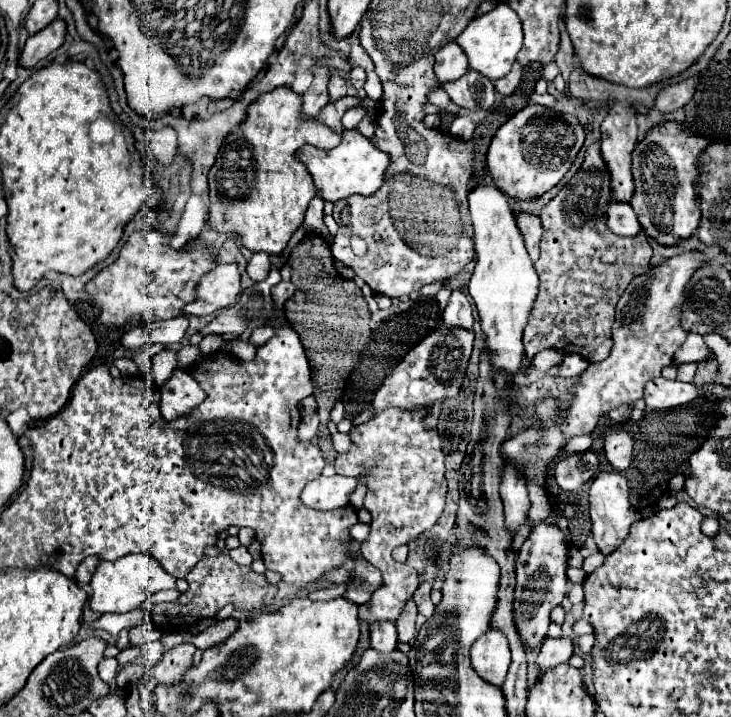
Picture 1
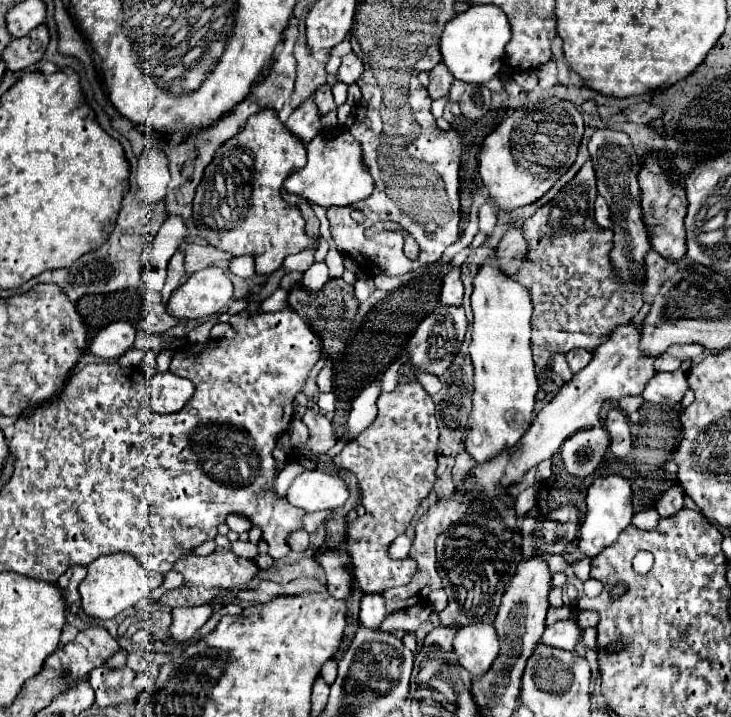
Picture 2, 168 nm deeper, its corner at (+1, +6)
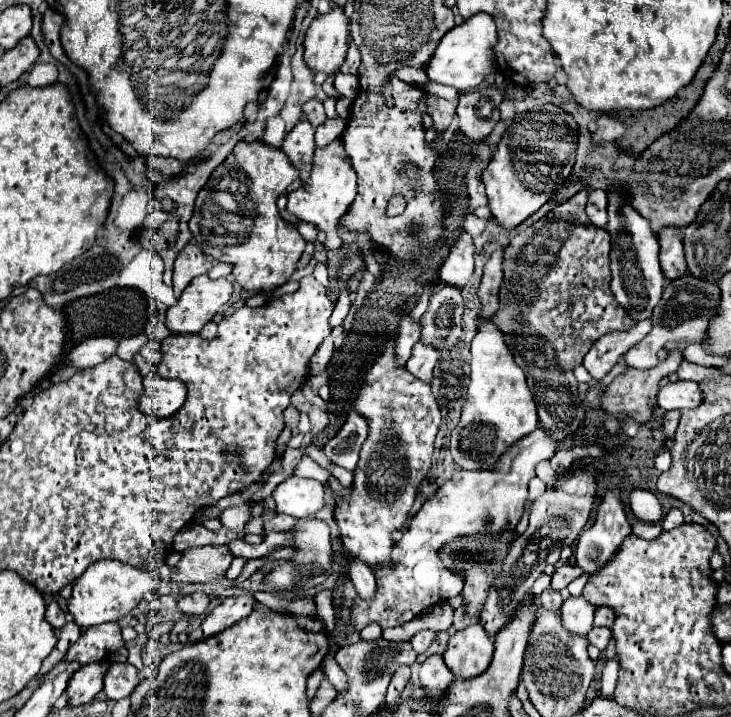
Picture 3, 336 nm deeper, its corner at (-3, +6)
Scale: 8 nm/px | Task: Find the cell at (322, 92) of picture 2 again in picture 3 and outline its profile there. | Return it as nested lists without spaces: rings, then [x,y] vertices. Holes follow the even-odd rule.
[[[312,99],[312,101],[306,101],[302,111],[304,111],[304,119],[306,119],[306,121],[310,121],[314,127],[318,127],[318,125],[322,125],[322,123],[326,121],[324,105],[322,105],[320,101],[316,101],[316,99]]]

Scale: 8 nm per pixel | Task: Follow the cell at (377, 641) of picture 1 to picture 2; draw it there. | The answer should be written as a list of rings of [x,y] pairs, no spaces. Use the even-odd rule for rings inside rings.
[[[364,595],[362,605],[360,605],[360,623],[366,629],[378,629],[382,621],[386,619],[386,607],[384,607],[384,597],[382,595]]]

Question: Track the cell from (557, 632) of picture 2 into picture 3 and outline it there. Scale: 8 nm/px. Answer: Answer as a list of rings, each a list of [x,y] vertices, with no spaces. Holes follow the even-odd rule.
[[[582,595],[568,597],[564,601],[564,605],[562,605],[562,621],[564,621],[564,627],[570,633],[588,635],[588,631],[592,629],[594,611],[596,611],[596,607],[590,601],[586,601]]]

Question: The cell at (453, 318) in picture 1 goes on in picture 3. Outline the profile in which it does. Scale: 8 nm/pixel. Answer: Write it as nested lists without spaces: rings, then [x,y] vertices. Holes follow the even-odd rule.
[[[464,231],[458,241],[452,245],[448,257],[440,267],[440,277],[444,283],[464,287],[464,283],[474,273],[474,241]]]

